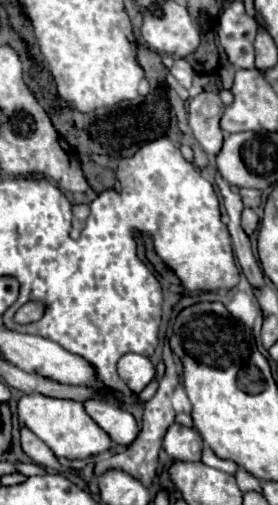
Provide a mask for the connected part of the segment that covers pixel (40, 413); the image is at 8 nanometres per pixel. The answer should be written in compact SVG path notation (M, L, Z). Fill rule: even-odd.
M26 394L18 402L18 420L30 428L46 446L66 460L86 460L100 452L106 452L112 446L110 436L86 414L84 406L76 400L58 400L40 394Z

